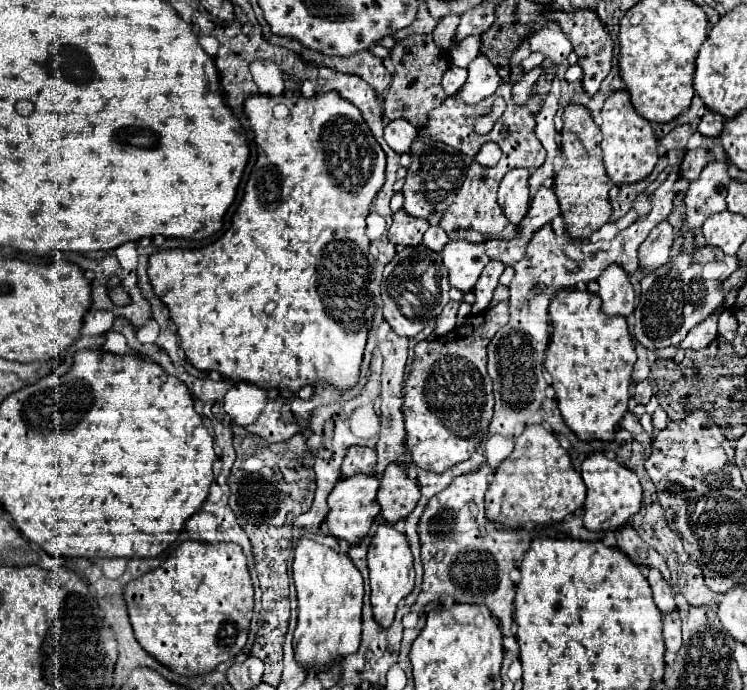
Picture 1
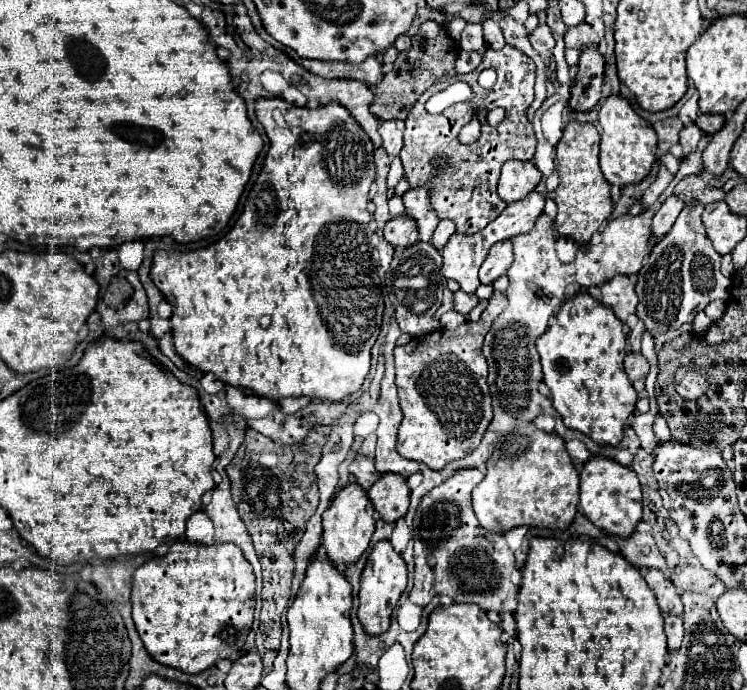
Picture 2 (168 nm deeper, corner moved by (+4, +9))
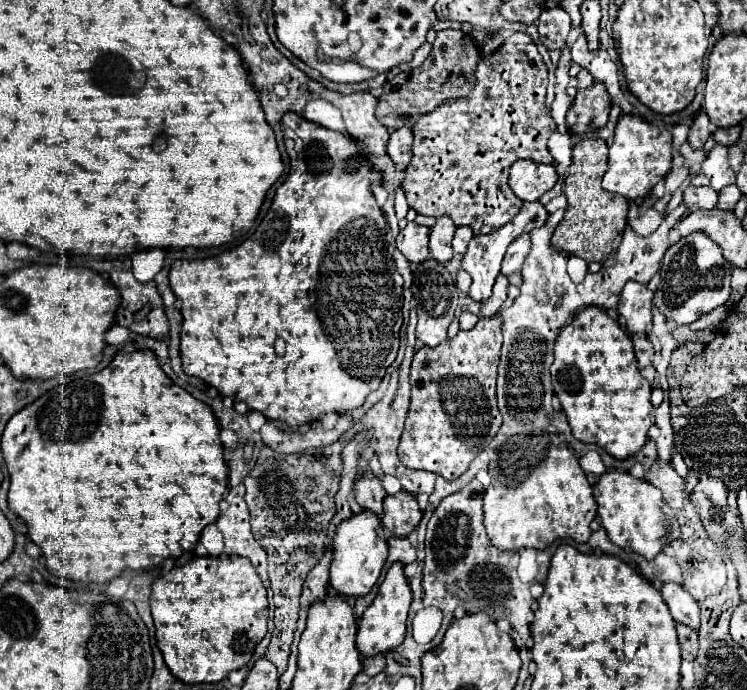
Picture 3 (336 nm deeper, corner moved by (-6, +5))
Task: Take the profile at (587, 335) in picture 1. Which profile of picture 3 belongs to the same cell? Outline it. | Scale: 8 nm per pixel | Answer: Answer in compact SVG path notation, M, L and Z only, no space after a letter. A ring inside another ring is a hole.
M585 306L569 326L565 326L555 342L555 362L551 364L553 390L561 400L563 412L569 418L573 436L585 444L597 444L611 456L625 460L635 456L649 440L647 430L653 424L653 404L651 404L651 384L639 374L637 358L633 352L633 342L629 334L609 318L599 306Z

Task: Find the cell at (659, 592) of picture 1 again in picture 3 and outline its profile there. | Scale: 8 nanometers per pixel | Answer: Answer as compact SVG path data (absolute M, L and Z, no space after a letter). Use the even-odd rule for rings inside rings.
M667 582L663 584L661 596L669 606L675 622L681 622L693 630L699 628L699 604L691 594L687 594L679 584Z

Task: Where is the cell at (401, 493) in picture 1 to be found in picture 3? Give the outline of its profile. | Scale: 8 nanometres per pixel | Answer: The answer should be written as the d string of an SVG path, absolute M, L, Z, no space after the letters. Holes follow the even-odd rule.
M401 490L401 492L385 498L385 514L381 518L381 524L393 536L405 538L421 522L421 516L423 514L419 510L415 496Z

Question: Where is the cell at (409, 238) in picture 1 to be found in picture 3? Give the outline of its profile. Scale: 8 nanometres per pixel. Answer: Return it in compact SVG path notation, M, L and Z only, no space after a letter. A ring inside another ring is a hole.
M409 222L405 230L399 232L397 236L397 248L401 254L411 262L419 264L425 262L429 256L429 228L417 222Z

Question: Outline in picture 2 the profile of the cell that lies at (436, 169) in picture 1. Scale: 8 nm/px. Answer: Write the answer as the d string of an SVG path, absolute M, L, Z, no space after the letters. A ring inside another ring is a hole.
M417 186L417 188L409 188L403 194L403 204L407 214L417 222L419 226L419 238L423 242L431 240L431 234L439 222L431 202L429 202L429 190L425 190L425 186Z

